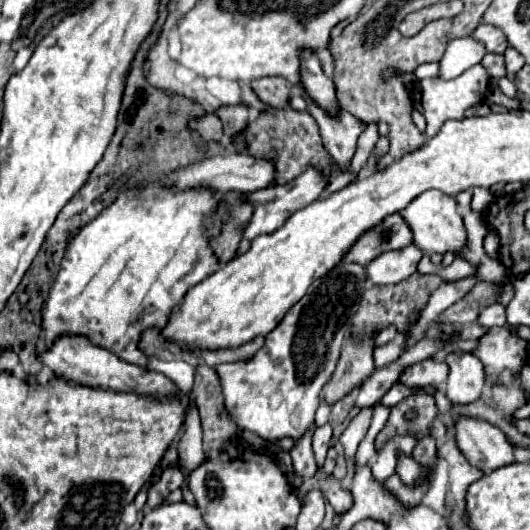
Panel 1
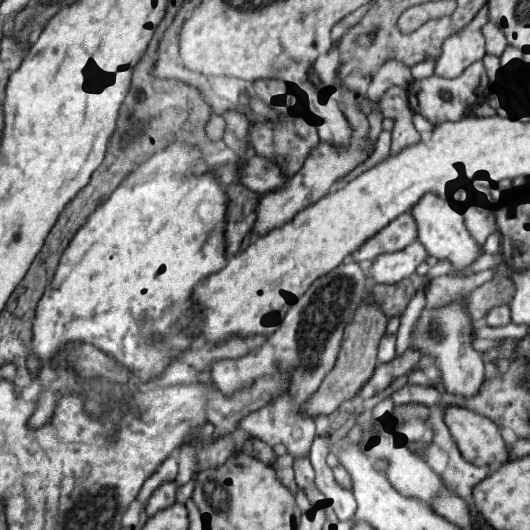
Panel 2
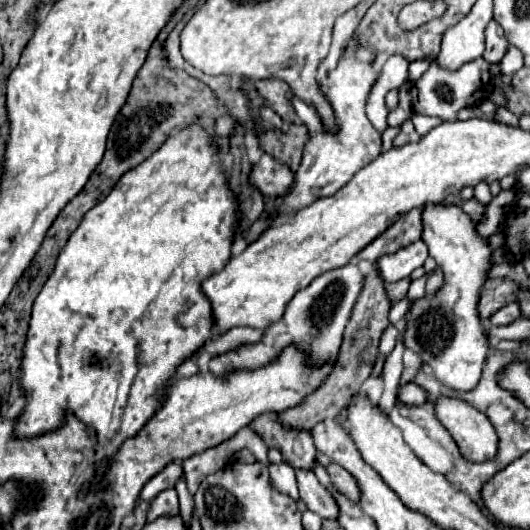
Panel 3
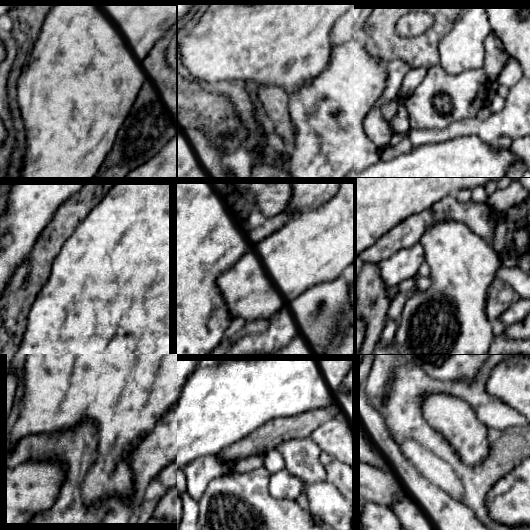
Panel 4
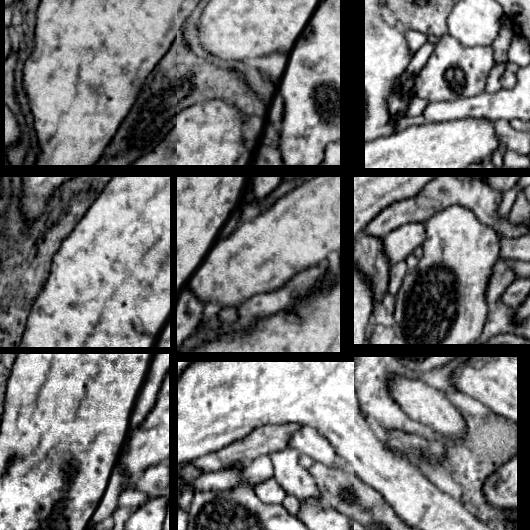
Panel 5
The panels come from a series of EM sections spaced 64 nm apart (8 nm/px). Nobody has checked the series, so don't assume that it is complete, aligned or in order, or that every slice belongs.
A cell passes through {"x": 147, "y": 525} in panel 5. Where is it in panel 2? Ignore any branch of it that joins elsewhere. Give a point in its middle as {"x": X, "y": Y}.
{"x": 165, "y": 497}

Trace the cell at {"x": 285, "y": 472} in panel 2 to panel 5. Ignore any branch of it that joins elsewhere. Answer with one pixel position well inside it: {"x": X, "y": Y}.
{"x": 268, "y": 491}

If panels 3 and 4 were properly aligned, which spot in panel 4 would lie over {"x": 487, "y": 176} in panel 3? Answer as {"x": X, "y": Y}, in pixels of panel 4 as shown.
{"x": 482, "y": 182}

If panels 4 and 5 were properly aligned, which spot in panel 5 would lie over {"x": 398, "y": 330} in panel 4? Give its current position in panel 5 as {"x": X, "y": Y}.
{"x": 396, "y": 315}

